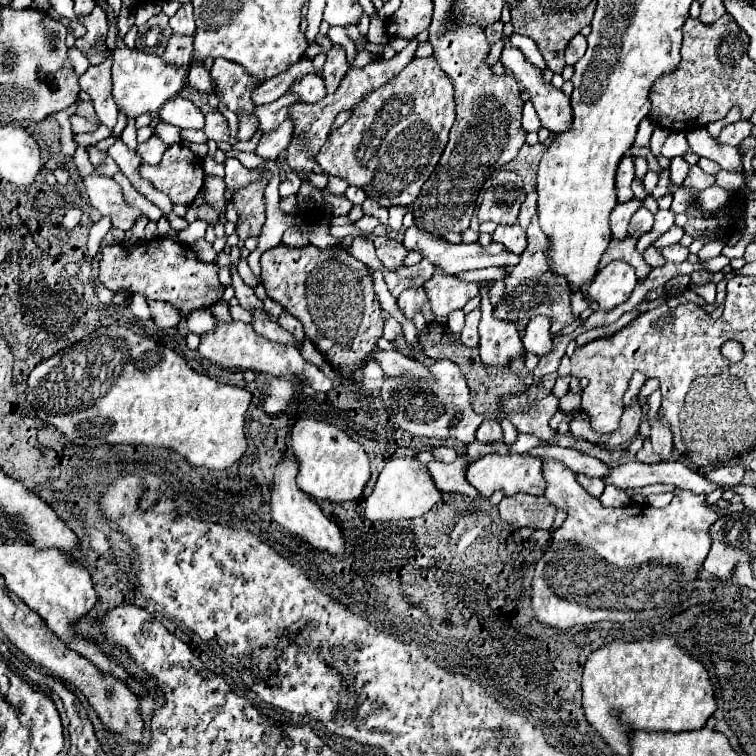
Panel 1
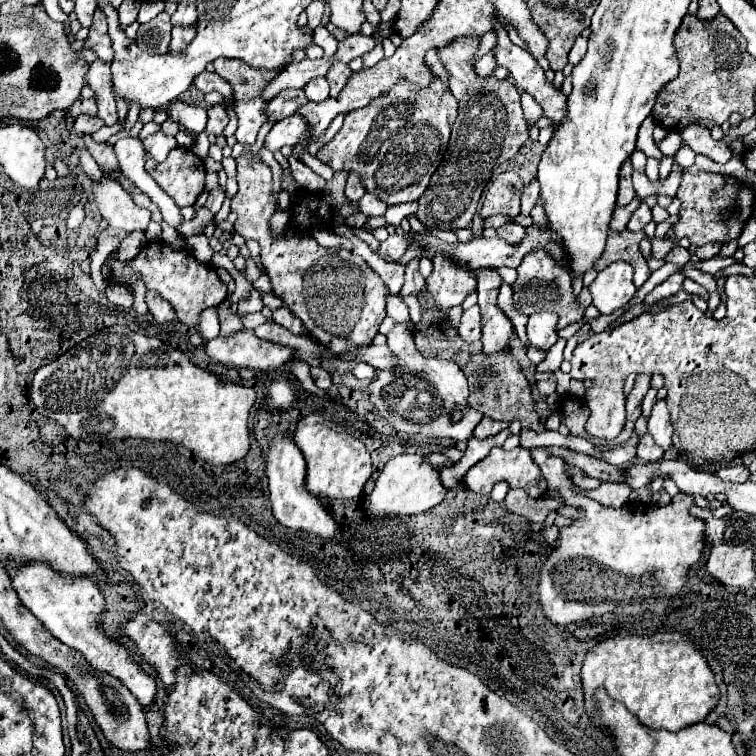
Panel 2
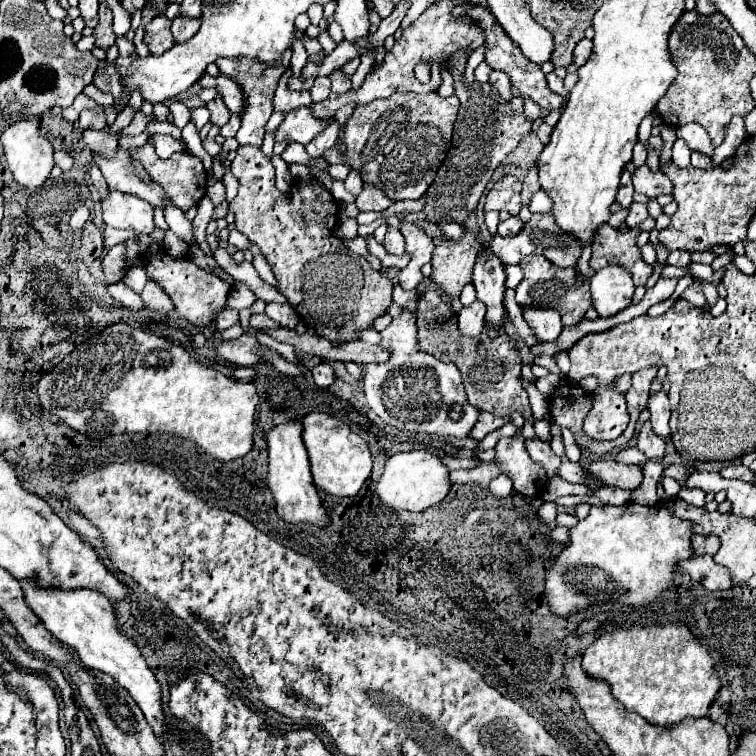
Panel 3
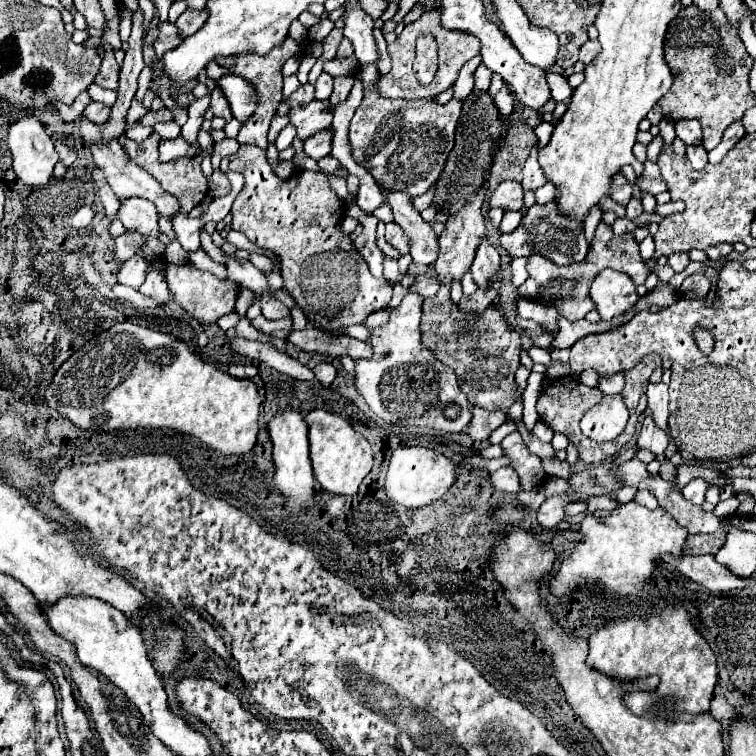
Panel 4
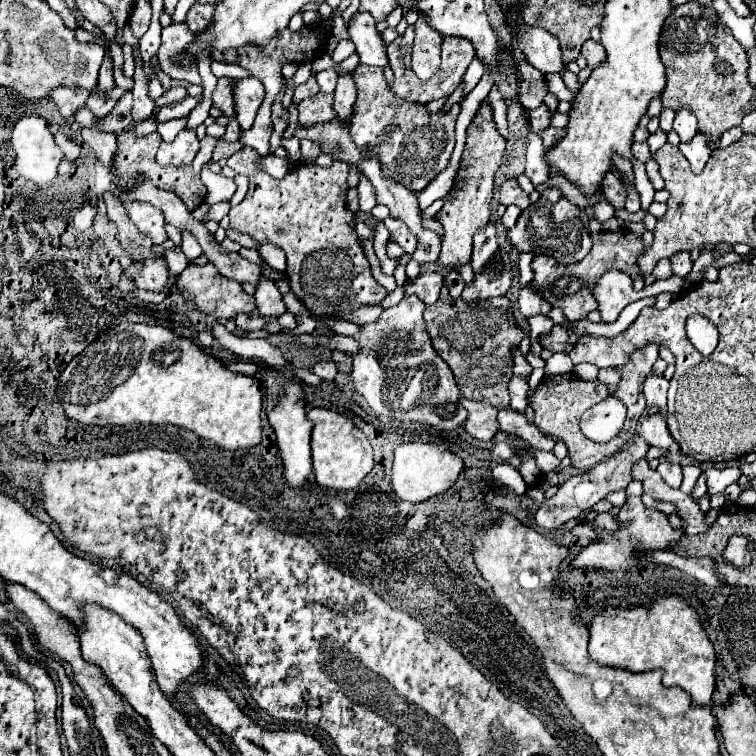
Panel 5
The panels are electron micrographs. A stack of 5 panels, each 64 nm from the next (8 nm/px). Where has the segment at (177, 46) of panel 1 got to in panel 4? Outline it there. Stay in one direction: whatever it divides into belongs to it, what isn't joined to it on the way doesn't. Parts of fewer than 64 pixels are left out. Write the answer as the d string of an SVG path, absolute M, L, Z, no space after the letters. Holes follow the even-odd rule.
M186 10L178 20L176 20L176 28L180 30L180 36L182 38L188 38L192 34L196 34L204 22L208 18L208 12L206 10L200 10L200 12L192 12L192 10Z

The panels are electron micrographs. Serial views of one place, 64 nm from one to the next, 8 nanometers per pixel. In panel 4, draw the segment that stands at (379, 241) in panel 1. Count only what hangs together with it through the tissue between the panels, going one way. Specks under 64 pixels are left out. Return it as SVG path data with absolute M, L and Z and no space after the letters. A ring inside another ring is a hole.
M396 222L386 224L386 240L388 240L388 244L392 244L400 254L408 254L408 238L406 238L406 234L400 230L400 226L396 226Z

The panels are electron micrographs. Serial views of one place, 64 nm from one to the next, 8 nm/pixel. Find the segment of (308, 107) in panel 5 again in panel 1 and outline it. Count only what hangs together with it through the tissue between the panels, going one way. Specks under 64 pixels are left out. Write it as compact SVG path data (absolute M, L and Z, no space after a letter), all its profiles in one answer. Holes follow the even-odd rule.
M286 120L276 130L262 134L260 144L254 152L256 152L256 156L260 156L264 160L276 160L280 156L280 152L284 152L288 148L290 138L292 138L292 120Z

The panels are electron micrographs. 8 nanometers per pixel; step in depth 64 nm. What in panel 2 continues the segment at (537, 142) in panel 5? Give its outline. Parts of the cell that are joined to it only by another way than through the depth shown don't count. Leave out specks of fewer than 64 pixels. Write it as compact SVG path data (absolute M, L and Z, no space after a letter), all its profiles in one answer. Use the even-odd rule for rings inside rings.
M532 180L530 186L526 186L526 190L522 194L522 216L530 216L538 198L540 198L540 186L536 180Z

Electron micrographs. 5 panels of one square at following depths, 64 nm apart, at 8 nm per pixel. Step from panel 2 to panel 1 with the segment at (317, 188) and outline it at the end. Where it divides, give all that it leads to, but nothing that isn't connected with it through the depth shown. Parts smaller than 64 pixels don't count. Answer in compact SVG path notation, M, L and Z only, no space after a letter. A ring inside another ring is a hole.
M300 172L298 176L302 179L308 178L310 180L310 183L319 190L323 190L327 186L328 177L325 174L316 174L314 172Z

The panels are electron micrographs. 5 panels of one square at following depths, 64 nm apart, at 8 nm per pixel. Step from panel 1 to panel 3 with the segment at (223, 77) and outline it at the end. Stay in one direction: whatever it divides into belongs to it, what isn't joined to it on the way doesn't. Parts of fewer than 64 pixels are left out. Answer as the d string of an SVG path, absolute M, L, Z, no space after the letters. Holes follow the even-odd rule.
M290 50L288 54L284 54L284 58L280 58L280 62L276 62L276 66L264 66L264 62L252 62L250 58L218 58L216 66L220 68L220 74L232 78L244 92L244 112L242 112L242 126L236 134L236 140L240 144L250 144L250 146L262 146L262 138L264 138L264 126L272 114L272 94L275 94L276 88L282 76L282 72L288 68L288 60L290 60Z

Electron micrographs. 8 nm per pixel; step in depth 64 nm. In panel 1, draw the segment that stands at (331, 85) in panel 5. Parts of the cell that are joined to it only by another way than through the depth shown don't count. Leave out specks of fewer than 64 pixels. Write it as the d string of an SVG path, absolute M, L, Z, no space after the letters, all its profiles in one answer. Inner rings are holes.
M306 74L300 80L292 82L292 86L288 88L288 94L296 94L300 96L302 102L312 104L312 102L320 102L326 96L326 88L320 76L316 74Z

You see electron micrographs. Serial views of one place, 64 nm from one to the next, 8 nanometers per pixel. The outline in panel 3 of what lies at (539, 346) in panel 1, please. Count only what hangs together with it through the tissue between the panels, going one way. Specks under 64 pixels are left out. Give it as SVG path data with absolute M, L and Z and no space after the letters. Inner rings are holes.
M522 310L524 320L534 332L538 342L554 342L562 332L560 314L556 310Z

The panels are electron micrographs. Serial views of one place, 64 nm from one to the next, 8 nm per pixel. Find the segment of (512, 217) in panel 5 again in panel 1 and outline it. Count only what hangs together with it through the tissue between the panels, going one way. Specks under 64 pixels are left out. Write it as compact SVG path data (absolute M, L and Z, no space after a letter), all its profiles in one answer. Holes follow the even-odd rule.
M518 224L516 226L498 226L496 232L492 234L492 240L502 244L506 248L506 252L516 254L516 256L520 256L528 246L526 234L524 234L524 230L520 230Z

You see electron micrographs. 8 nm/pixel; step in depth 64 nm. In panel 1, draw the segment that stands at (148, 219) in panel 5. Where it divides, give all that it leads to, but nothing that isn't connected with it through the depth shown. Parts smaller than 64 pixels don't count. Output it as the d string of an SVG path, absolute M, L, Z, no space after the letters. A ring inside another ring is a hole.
M90 174L84 178L84 192L86 192L90 204L112 220L114 228L130 230L130 226L140 216L140 212L136 208L130 208L124 202L122 192L112 178Z

